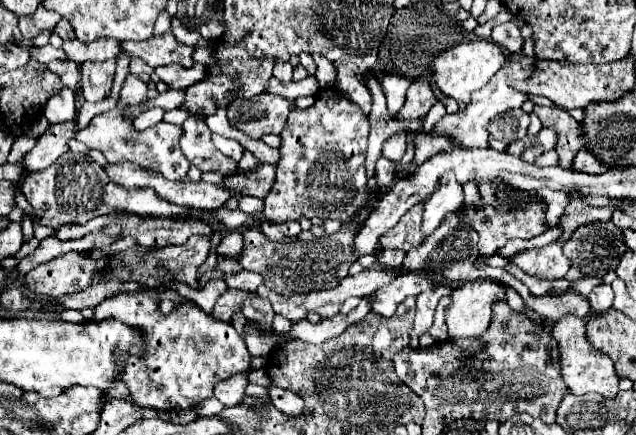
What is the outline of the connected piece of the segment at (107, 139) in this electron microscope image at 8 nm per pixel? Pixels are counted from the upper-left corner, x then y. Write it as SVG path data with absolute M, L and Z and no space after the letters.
M117 106L109 112L103 112L95 116L87 128L77 132L77 140L87 144L89 148L97 148L105 154L107 162L123 162L131 160L139 166L145 166L149 170L161 172L167 180L181 180L185 178L189 170L189 162L183 156L179 148L179 138L181 138L181 126L159 122L155 128L147 128L143 132L137 132L131 122L123 120L123 106Z

